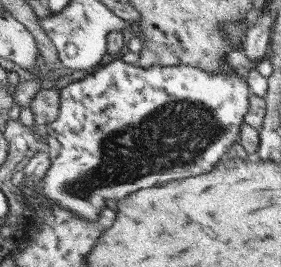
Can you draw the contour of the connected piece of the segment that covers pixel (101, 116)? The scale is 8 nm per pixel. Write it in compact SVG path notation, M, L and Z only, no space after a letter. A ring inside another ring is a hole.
M108 59L94 73L61 89L60 116L45 126L48 151L51 154L51 168L41 187L22 182L20 190L26 194L32 211L33 225L25 237L20 239L18 249L25 248L27 239L43 224L50 214L46 207L54 202L86 221L100 221L106 208L106 199L122 201L135 191L158 187L175 179L186 179L210 173L221 162L234 143L240 142L241 129L249 114L249 76L253 71L247 68L232 73L210 73L202 68L189 65L152 66L148 69L134 66L120 60ZM37 193L47 195L49 203L42 208Z

